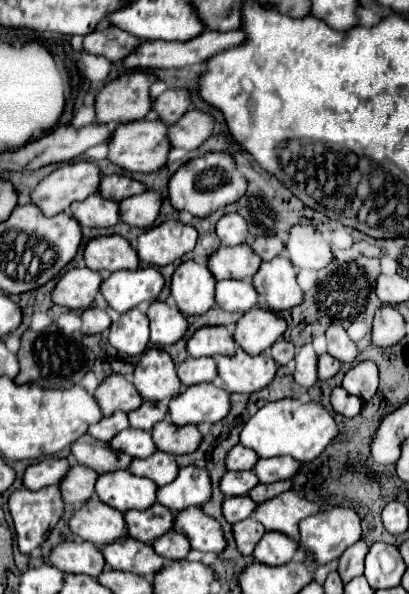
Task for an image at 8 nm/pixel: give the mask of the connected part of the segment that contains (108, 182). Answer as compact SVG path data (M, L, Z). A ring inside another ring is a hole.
M112 174L112 176L104 176L102 184L100 184L100 194L106 196L108 200L124 200L136 194L146 192L146 186L130 176L122 176L122 174Z

